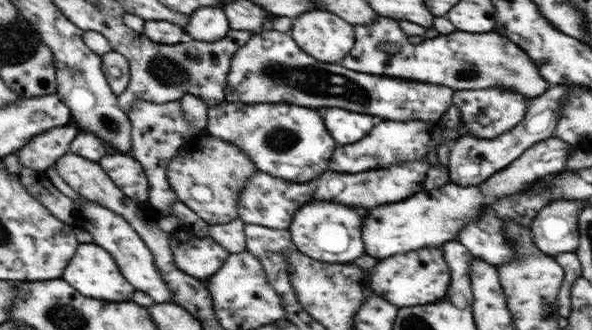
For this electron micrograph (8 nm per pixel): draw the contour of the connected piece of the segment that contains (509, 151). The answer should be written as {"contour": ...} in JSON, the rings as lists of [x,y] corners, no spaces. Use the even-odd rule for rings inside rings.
{"contour":[[[556,85],[548,92],[544,92],[542,96],[532,98],[522,122],[494,140],[478,140],[478,137],[469,135],[457,139],[458,142],[453,142],[454,146],[450,150],[450,180],[460,186],[476,186],[476,184],[484,182],[486,178],[490,178],[494,172],[498,172],[498,170],[506,168],[510,162],[514,162],[526,148],[550,138],[556,128],[558,106],[560,106],[560,100],[564,98],[564,94],[566,94],[566,86]]]}

